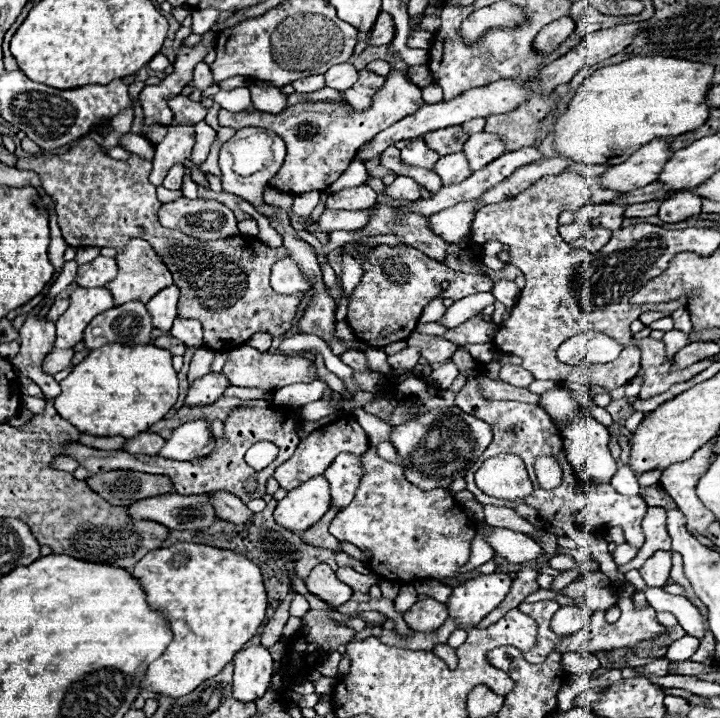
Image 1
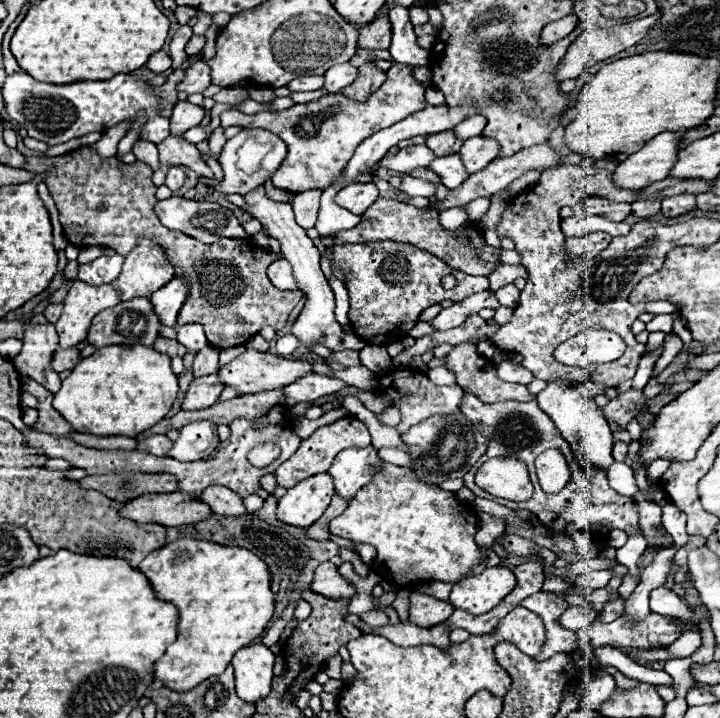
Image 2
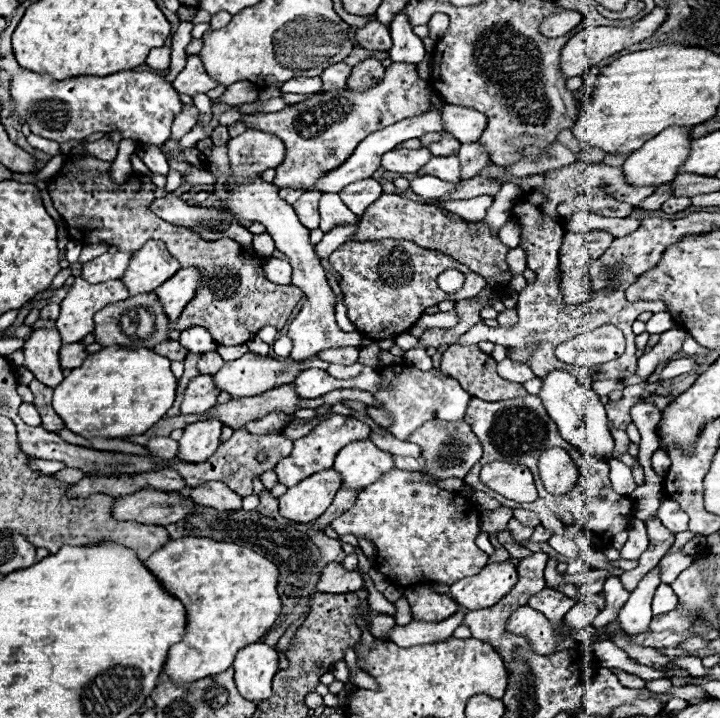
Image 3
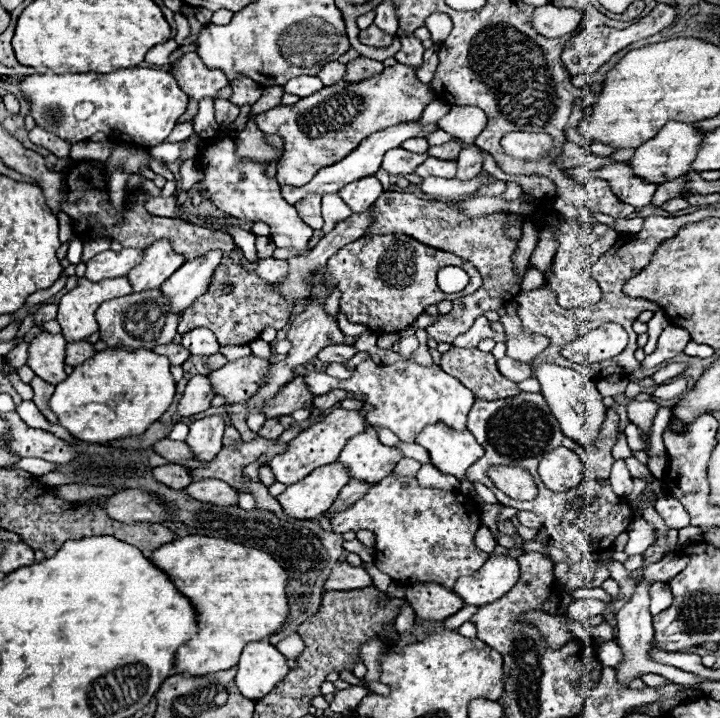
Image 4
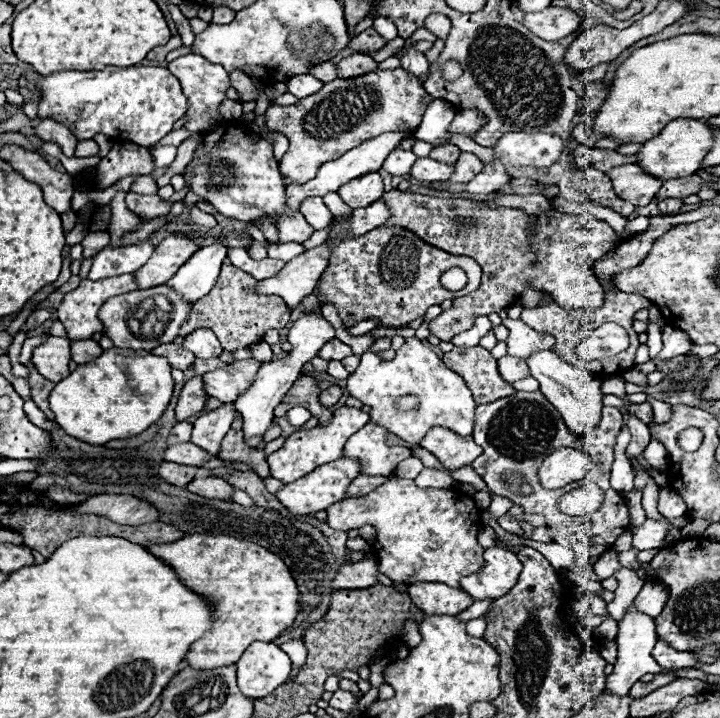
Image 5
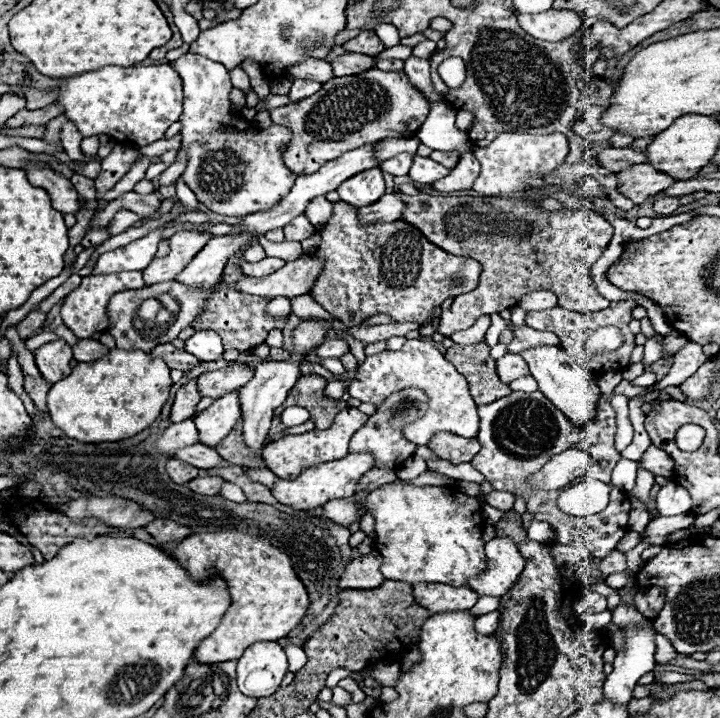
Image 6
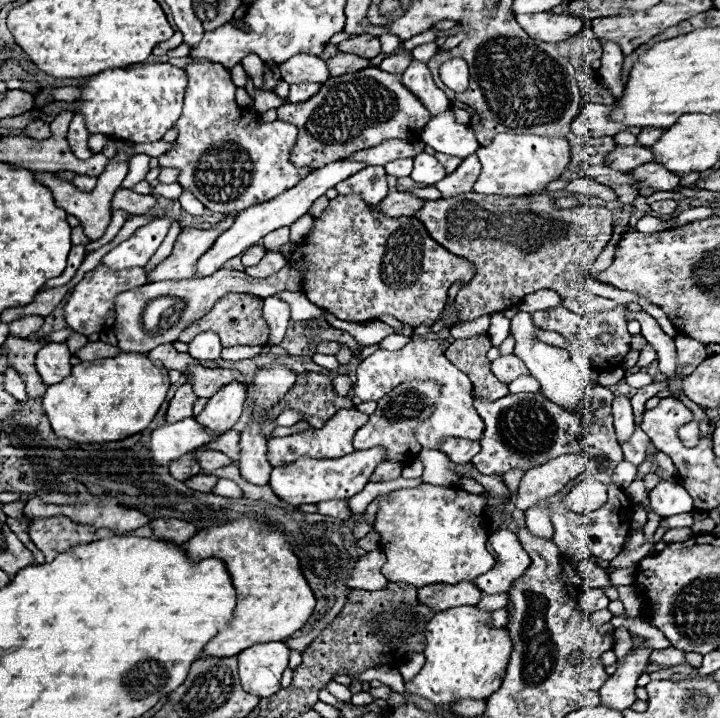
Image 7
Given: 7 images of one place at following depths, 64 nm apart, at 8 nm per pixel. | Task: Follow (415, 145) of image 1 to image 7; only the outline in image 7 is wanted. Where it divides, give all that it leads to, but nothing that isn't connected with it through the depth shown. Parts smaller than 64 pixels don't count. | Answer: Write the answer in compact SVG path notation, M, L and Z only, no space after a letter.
M400 158L400 160L392 160L392 162L384 164L384 168L386 168L386 174L396 176L396 178L410 176L410 172L412 172L412 158Z

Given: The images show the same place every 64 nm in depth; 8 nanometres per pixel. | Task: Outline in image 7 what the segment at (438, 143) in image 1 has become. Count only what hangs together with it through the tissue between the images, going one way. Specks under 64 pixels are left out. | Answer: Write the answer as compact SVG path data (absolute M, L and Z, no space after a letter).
M436 152L434 156L436 156L436 160L438 160L438 162L440 162L440 164L444 166L444 168L446 168L446 174L450 174L450 172L454 172L454 170L458 168L458 164L462 162L462 160L458 160L456 156L442 156L440 152Z

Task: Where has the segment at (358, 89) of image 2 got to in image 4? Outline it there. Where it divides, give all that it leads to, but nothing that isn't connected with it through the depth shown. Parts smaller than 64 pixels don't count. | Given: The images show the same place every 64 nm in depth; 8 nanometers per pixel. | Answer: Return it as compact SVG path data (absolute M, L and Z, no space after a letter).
M358 56L354 60L350 60L346 64L346 74L344 74L344 80L346 82L358 82L358 80L366 80L370 76L376 76L384 70L384 64L382 62L376 62L376 60L370 60L366 56Z

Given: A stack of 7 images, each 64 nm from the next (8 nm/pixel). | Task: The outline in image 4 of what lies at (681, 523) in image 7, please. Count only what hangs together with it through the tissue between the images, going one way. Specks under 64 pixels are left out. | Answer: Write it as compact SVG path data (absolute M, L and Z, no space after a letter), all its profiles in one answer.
M638 518L638 520L634 520L634 524L630 524L628 534L630 534L630 540L626 546L626 554L630 554L630 556L646 552L656 540L656 530L643 518Z

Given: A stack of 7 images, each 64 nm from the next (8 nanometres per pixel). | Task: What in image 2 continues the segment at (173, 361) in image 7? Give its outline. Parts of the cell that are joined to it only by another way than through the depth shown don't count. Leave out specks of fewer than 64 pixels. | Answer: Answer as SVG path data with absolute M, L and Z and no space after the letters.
M160 338L158 342L154 342L154 348L158 350L158 352L162 352L162 354L168 354L170 358L176 358L176 356L184 356L188 350L186 348L182 348L176 340L170 340L170 338Z

